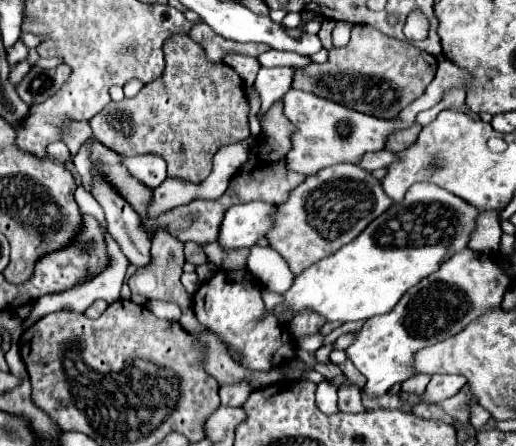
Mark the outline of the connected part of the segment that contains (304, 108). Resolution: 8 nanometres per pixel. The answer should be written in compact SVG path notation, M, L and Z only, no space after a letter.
M441 59L437 77L431 81L427 91L417 97L411 105L407 105L395 119L379 119L373 115L365 115L353 109L347 109L345 105L315 97L313 93L297 91L291 89L285 97L285 117L297 125L297 133L293 135L293 151L291 151L291 161L289 169L303 173L303 175L315 175L323 167L337 165L337 163L359 163L359 159L369 153L369 151L379 151L385 147L385 141L391 133L399 129L407 129L415 123L417 113L431 109L433 105L439 103L441 95L451 87L467 87L467 73L459 69L457 65L451 65L451 61Z

